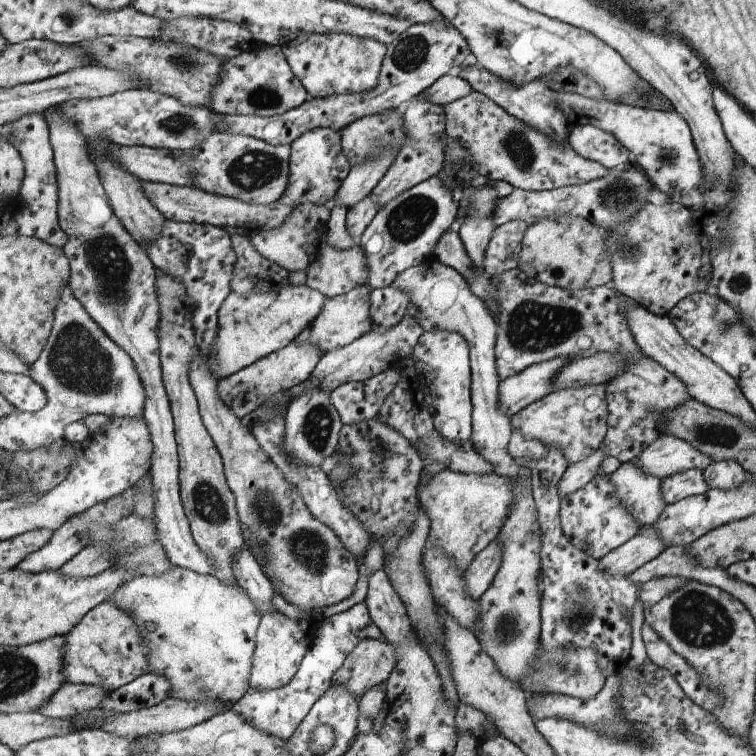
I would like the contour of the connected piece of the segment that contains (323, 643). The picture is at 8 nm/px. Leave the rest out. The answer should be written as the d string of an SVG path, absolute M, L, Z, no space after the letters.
M365 601L358 602L344 612L322 619L316 628L315 642L310 652L303 658L298 672L286 686L262 691L249 690L246 694L230 706L236 714L242 714L248 722L284 740L289 739L302 719L310 712L312 705L328 689L332 676L343 665L348 654L363 639L379 639L385 636L372 622Z

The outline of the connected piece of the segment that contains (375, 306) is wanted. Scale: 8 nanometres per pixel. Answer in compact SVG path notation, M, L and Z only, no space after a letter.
M394 285L372 289L370 292L370 318L372 332L392 330L406 315L410 304L410 294L402 292Z

